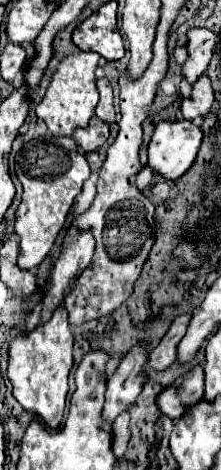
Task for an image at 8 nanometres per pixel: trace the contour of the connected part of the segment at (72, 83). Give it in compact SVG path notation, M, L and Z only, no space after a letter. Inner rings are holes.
M83 51L71 53L59 63L57 71L51 77L51 85L47 87L45 97L35 107L37 117L41 117L47 123L53 135L71 135L75 127L85 127L89 119L95 115L95 107L99 101L97 77L95 77L97 65L99 65L99 55Z

